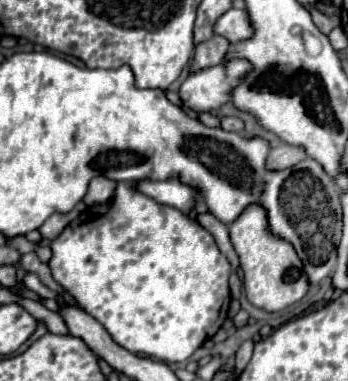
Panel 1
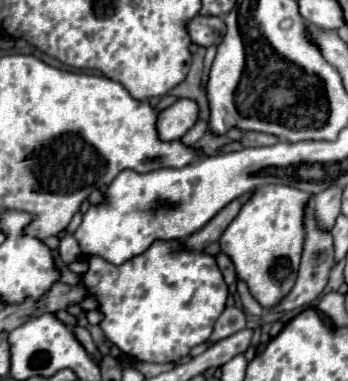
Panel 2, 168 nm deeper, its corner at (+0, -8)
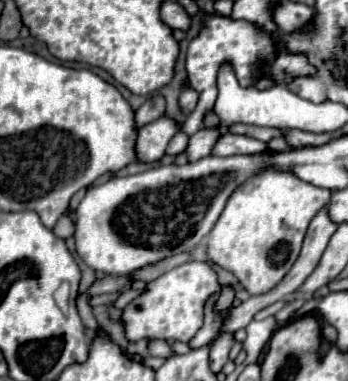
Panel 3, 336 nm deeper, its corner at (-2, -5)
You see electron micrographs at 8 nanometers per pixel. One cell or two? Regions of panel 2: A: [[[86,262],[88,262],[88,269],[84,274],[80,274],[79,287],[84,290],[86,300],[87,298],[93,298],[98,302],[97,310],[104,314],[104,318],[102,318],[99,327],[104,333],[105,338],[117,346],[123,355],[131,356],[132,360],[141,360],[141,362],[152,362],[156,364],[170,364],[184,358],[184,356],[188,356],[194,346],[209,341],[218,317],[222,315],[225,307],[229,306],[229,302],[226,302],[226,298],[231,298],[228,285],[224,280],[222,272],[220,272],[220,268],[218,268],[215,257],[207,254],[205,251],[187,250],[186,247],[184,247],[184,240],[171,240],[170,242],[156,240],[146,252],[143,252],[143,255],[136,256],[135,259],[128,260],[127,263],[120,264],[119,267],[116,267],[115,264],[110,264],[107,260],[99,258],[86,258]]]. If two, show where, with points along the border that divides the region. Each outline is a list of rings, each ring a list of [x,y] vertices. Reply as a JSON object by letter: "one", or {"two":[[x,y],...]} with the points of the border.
{"A":"one"}

